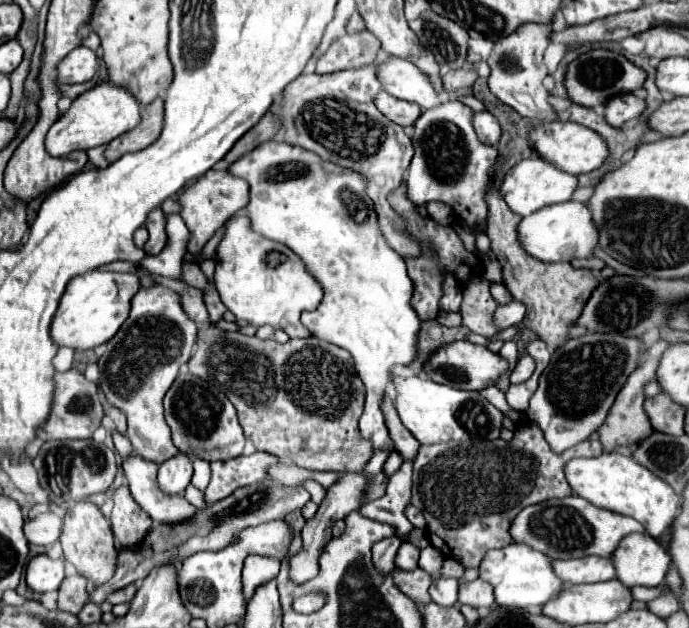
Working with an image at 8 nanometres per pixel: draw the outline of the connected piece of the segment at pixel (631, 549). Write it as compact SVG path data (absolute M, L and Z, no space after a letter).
M629 534L613 552L617 580L625 586L659 586L673 564L669 552L649 534Z

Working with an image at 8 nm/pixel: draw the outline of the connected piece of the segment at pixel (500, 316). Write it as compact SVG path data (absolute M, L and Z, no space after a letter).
M511 300L509 304L503 304L503 306L497 308L497 312L495 312L495 318L497 318L497 320L495 320L495 322L499 324L501 330L505 330L505 328L521 322L523 316L525 316L523 304L517 302L517 300Z

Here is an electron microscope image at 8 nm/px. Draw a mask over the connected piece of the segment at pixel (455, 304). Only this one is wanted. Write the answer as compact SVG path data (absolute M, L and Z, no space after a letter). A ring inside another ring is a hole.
M445 274L445 278L443 278L443 298L439 302L439 308L447 310L447 312L459 312L459 306L461 306L461 286L453 278L453 274Z

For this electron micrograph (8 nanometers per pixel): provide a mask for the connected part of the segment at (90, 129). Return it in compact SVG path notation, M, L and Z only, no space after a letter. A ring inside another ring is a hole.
M99 82L91 90L77 96L71 108L59 116L59 120L49 128L45 138L45 148L51 156L63 156L73 150L87 150L93 146L109 144L113 138L133 130L141 118L141 102L123 86L113 82Z

